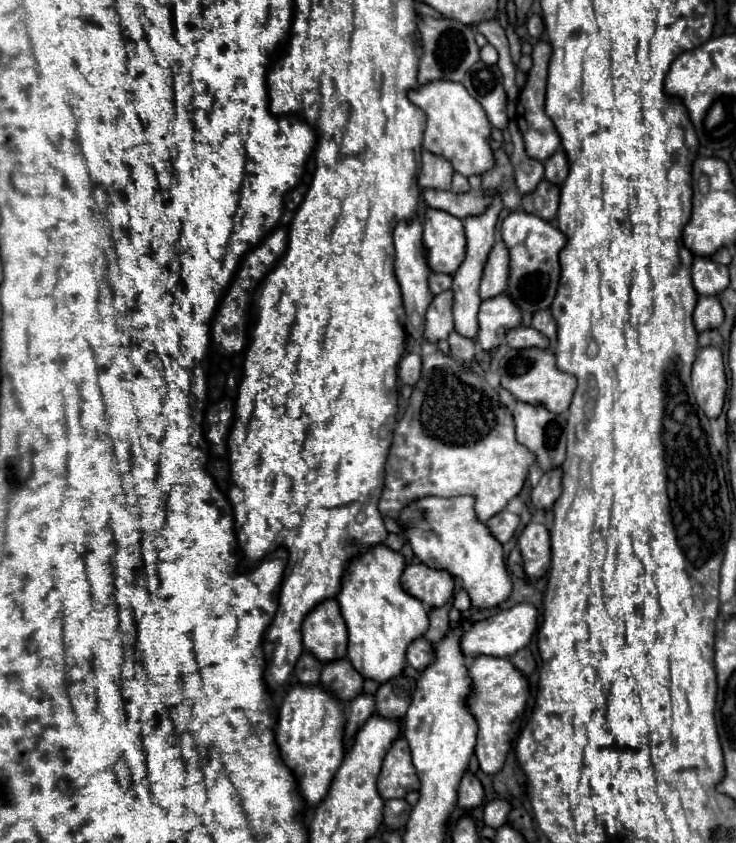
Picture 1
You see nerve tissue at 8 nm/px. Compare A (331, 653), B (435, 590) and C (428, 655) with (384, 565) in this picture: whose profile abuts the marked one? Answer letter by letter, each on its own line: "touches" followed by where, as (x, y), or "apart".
A: touches (346, 626)
B: touches (408, 593)
C: touches (408, 647)

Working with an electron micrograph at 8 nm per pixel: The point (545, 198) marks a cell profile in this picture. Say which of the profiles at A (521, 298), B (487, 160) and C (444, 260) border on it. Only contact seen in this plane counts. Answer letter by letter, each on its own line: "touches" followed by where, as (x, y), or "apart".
A: touches (538, 216)
B: apart
C: apart

